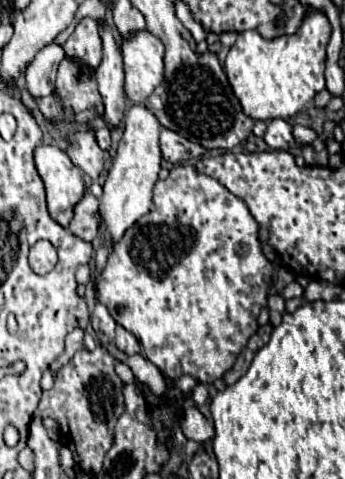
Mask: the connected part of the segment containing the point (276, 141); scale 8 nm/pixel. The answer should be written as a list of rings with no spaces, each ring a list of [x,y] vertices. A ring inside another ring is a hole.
[[[272,120],[268,124],[268,130],[264,134],[264,142],[274,148],[274,150],[288,150],[294,148],[294,136],[292,136],[292,126],[286,120]]]

